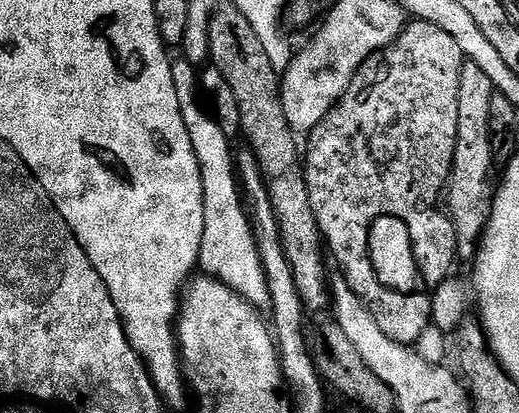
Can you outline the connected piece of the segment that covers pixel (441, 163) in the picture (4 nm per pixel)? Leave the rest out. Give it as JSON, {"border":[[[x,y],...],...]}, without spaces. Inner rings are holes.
{"border":[[[413,20],[411,23],[405,24],[404,31],[400,38],[394,44],[386,46],[378,53],[372,53],[362,63],[362,67],[356,72],[356,78],[348,84],[348,89],[344,96],[332,110],[326,115],[326,119],[322,119],[322,123],[318,123],[318,127],[313,129],[307,138],[308,149],[303,150],[302,164],[304,167],[304,178],[306,179],[306,187],[310,195],[310,207],[316,216],[316,222],[320,228],[320,235],[323,244],[326,246],[327,252],[336,256],[336,265],[341,269],[339,271],[342,277],[348,281],[353,292],[360,297],[365,307],[372,313],[374,319],[378,323],[381,331],[389,336],[390,339],[396,340],[398,344],[415,346],[422,331],[433,324],[432,320],[432,300],[431,296],[424,294],[424,291],[406,294],[403,291],[394,290],[391,286],[383,284],[381,280],[375,277],[374,267],[366,263],[366,254],[368,252],[368,232],[371,225],[380,216],[394,216],[406,223],[409,228],[410,242],[413,243],[414,258],[417,260],[418,271],[420,272],[420,284],[424,289],[439,290],[440,286],[449,280],[448,272],[452,269],[452,264],[456,261],[456,253],[458,254],[458,242],[456,232],[452,226],[452,221],[447,212],[436,210],[436,201],[441,200],[442,194],[448,184],[448,176],[452,170],[454,163],[454,147],[458,139],[458,79],[460,78],[460,69],[465,64],[464,52],[458,47],[458,43],[454,43],[454,39],[450,35],[446,35],[446,31],[442,31],[442,27],[434,27],[425,21]]]}

